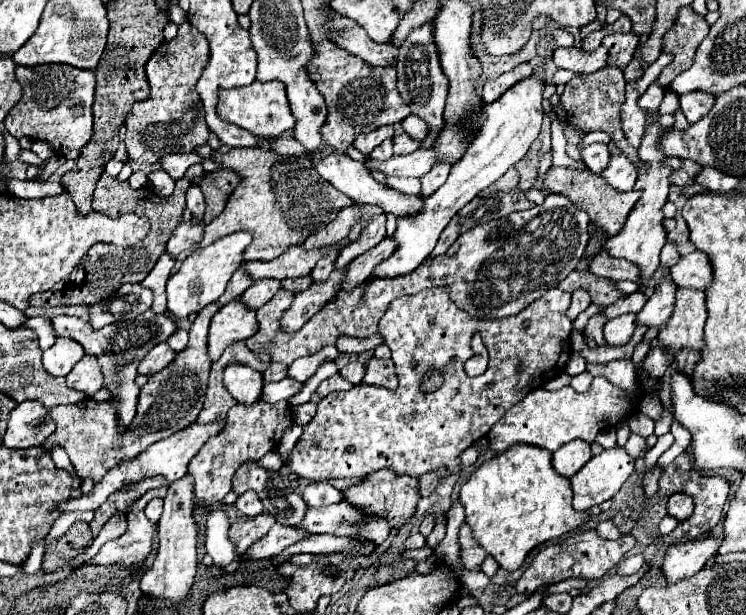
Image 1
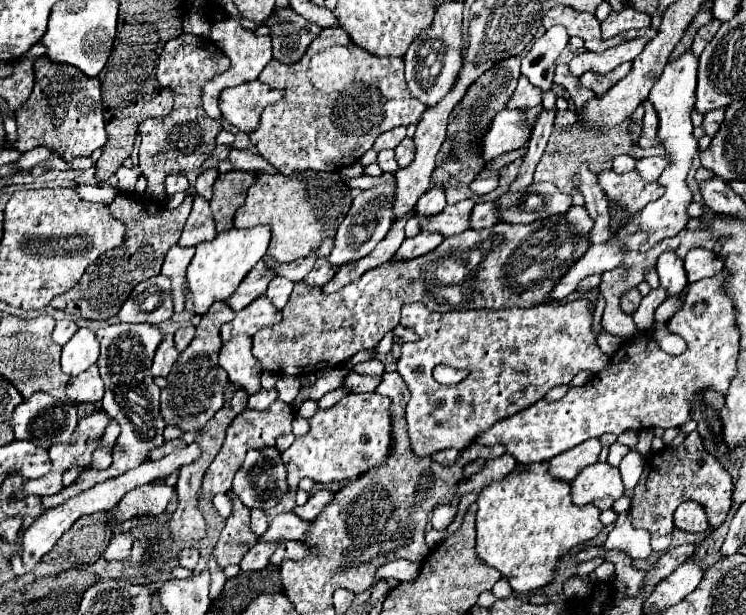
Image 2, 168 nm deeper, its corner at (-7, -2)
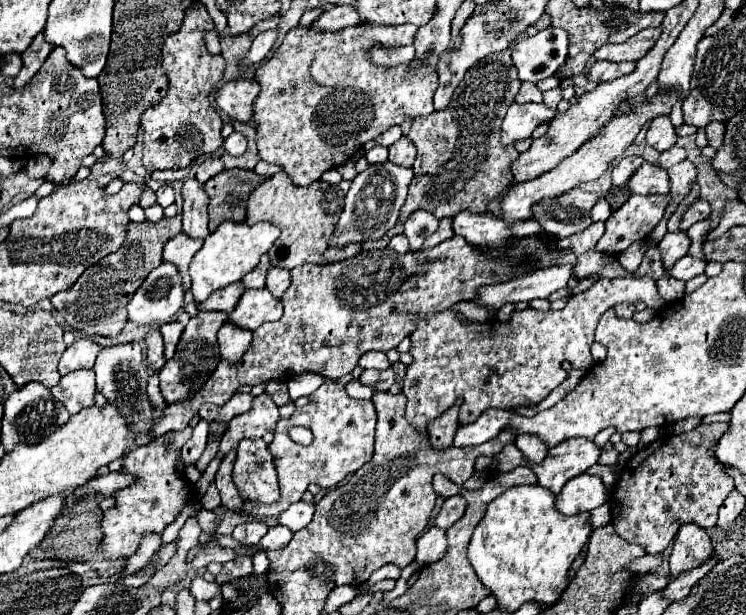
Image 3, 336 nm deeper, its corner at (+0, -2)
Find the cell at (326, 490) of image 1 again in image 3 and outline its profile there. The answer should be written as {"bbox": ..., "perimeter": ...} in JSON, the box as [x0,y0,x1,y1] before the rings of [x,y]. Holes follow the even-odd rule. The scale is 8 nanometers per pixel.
{"bbox":[278,501,314,531],"perimeter":[[[298,501],[278,515],[278,523],[290,527],[290,531],[300,531],[310,523],[312,515],[314,515],[314,503]]]}

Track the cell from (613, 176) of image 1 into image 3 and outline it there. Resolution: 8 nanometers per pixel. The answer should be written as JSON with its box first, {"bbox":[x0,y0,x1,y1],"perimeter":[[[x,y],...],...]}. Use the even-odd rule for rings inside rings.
{"bbox":[656,145,686,169],"perimeter":[[[674,145],[674,147],[670,147],[670,149],[660,153],[660,159],[656,161],[656,165],[662,167],[662,169],[670,169],[672,165],[676,165],[676,163],[680,163],[684,159],[686,159],[686,151],[682,147]]]}

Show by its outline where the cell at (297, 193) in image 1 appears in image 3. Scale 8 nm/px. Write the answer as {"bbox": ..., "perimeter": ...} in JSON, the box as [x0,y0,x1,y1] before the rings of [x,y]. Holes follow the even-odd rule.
{"bbox":[246,171,344,269],"perimeter":[[[280,171],[266,179],[246,201],[246,223],[254,225],[258,221],[270,221],[280,227],[280,237],[268,251],[274,267],[294,269],[304,263],[322,263],[322,253],[328,249],[328,237],[338,221],[344,207],[344,191],[338,185],[324,181],[314,181],[308,187],[292,185],[290,177]]]}

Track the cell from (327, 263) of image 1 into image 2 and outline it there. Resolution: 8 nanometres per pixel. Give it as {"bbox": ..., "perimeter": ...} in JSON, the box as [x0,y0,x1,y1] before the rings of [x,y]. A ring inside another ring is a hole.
{"bbox":[329,181,397,265],"perimeter":[[[397,181],[393,183],[383,183],[377,185],[373,189],[361,191],[355,199],[353,205],[349,209],[349,213],[345,215],[343,223],[337,229],[337,235],[333,239],[333,249],[329,253],[329,261],[333,265],[347,265],[349,261],[361,259],[365,255],[369,255],[373,251],[373,247],[387,235],[387,231],[391,229],[393,223],[393,201],[397,195]]]}

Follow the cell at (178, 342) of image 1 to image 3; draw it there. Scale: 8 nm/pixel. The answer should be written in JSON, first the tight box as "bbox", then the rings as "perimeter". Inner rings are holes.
{"bbox":[160,321,184,359],"perimeter":[[[178,321],[164,323],[164,325],[160,327],[160,333],[164,335],[164,347],[166,347],[166,349],[164,349],[164,355],[166,355],[166,359],[170,359],[170,357],[174,355],[174,349],[176,349],[176,343],[178,343],[182,331],[184,331],[184,327],[182,327]]]}

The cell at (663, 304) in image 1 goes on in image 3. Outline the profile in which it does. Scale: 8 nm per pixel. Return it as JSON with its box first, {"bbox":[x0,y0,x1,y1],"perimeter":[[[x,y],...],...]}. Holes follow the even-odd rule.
{"bbox":[658,231,690,273],"perimeter":[[[674,231],[674,233],[664,235],[664,239],[658,243],[658,249],[662,253],[662,265],[666,273],[680,257],[688,253],[688,247],[690,247],[690,239],[686,231]]]}

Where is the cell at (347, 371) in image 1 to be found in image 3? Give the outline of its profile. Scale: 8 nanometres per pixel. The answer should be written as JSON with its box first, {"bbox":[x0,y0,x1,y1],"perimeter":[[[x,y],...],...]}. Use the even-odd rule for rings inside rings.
{"bbox":[358,351,390,369],"perimeter":[[[370,351],[370,353],[364,353],[358,361],[358,365],[362,369],[388,369],[390,367],[390,361],[386,359],[386,353],[380,353],[380,351]]]}

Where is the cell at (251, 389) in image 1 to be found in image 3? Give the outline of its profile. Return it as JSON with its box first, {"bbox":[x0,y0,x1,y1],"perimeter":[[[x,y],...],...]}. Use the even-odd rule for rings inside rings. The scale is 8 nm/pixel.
{"bbox":[218,323,252,361],"perimeter":[[[224,323],[218,331],[218,347],[220,347],[220,357],[224,361],[240,361],[244,353],[250,349],[252,343],[252,333],[246,329],[236,329],[230,323]]]}

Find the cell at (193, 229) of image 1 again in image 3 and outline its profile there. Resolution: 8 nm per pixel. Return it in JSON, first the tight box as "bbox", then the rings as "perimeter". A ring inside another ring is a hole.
{"bbox":[182,179,208,239],"perimeter":[[[188,179],[182,187],[182,233],[194,239],[204,239],[208,231],[208,195],[196,179]]]}

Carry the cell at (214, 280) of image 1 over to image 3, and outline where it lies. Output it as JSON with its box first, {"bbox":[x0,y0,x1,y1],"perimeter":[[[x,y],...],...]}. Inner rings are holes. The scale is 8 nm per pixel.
{"bbox":[190,223,280,303],"perimeter":[[[222,223],[214,233],[210,233],[204,239],[202,249],[192,257],[190,263],[190,279],[192,279],[192,295],[196,303],[206,301],[214,291],[240,281],[248,271],[252,271],[260,255],[264,255],[272,243],[278,239],[280,229],[272,223],[256,223],[256,225],[246,225],[246,223]]]}

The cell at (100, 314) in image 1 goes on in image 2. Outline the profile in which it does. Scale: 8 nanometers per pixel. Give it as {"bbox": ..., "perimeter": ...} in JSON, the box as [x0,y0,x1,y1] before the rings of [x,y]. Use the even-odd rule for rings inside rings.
{"bbox":[119,275,173,325],"perimeter":[[[155,275],[141,281],[125,305],[119,319],[123,323],[153,323],[159,325],[173,315],[171,281],[165,275]]]}

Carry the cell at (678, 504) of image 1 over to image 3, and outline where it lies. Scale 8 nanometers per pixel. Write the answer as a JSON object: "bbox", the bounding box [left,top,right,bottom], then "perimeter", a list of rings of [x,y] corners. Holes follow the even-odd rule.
{"bbox":[668,523,712,577],"perimeter":[[[694,523],[682,525],[682,529],[678,529],[676,533],[672,555],[668,559],[672,577],[678,577],[680,573],[704,563],[712,553],[712,543],[702,527]]]}

